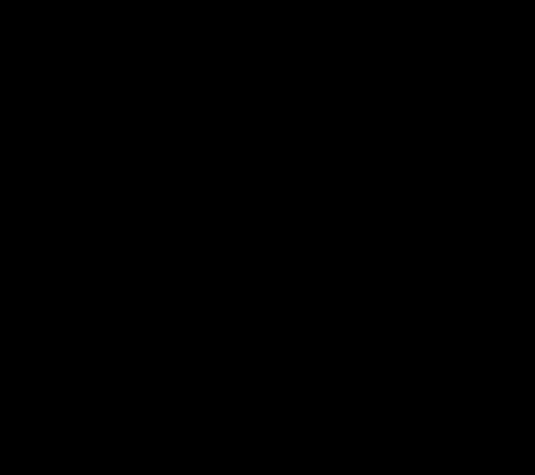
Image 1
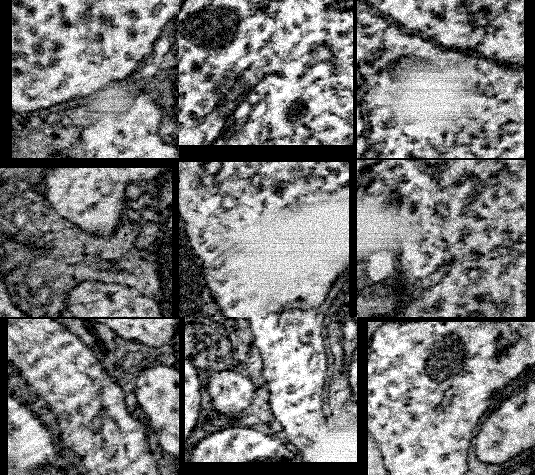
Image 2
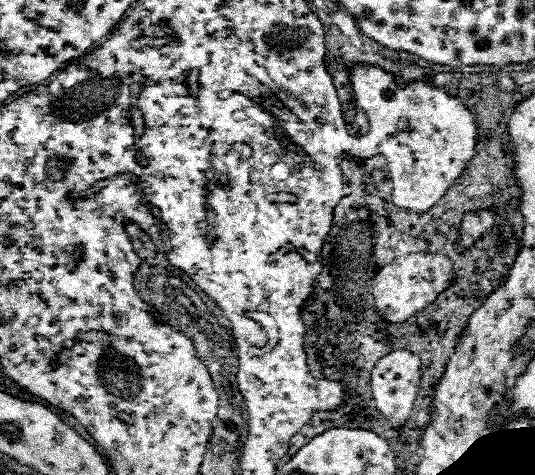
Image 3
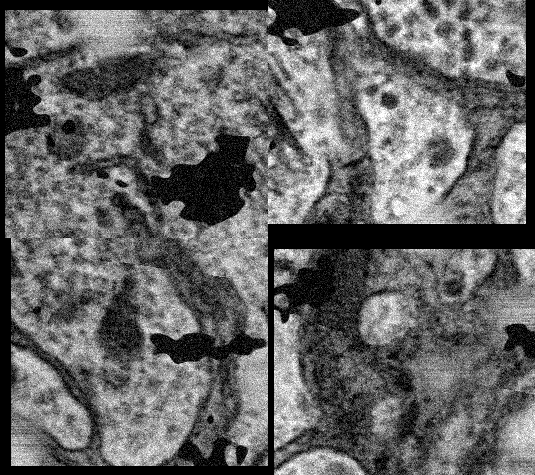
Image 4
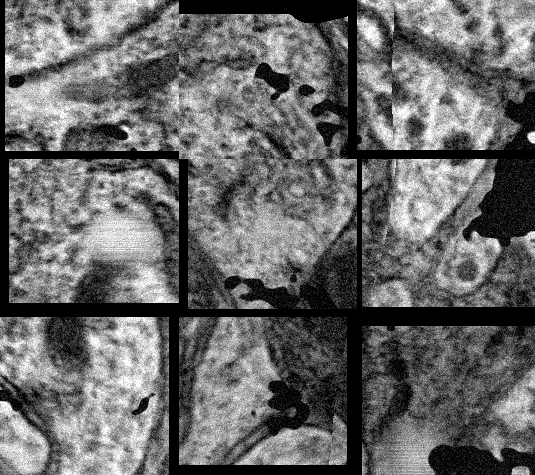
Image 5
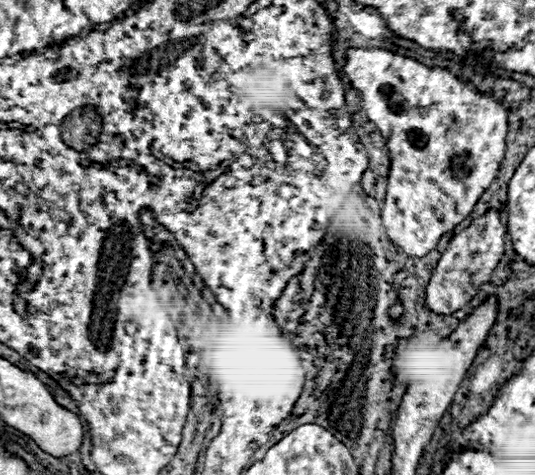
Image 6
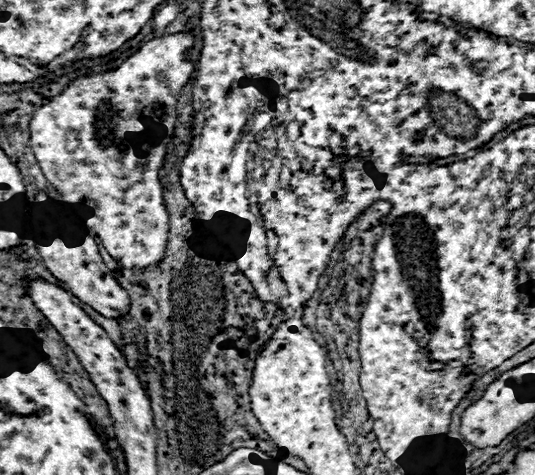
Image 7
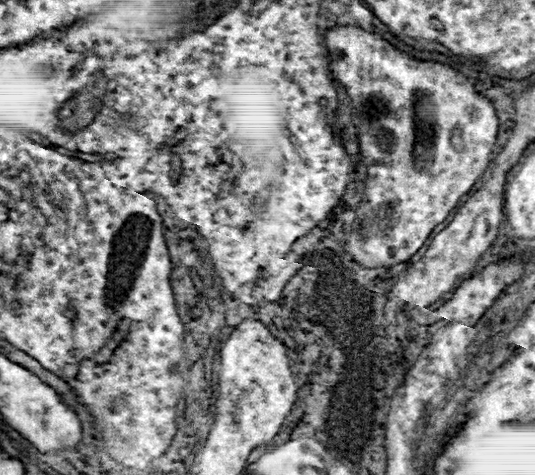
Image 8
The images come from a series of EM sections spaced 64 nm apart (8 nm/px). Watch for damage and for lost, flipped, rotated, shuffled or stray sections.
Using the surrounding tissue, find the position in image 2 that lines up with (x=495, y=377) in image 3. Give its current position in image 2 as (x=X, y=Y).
(x=73, y=415)

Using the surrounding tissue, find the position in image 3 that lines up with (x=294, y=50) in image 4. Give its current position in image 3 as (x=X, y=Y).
(x=286, y=60)

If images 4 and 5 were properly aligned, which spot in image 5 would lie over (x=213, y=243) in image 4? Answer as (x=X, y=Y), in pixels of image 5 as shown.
(x=233, y=256)

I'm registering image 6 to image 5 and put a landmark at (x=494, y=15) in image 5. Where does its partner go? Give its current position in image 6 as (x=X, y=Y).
(x=496, y=19)

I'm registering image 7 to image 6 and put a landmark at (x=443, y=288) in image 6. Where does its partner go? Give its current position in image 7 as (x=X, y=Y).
(x=98, y=286)

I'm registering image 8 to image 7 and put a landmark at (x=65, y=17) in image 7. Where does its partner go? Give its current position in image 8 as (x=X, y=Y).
(x=458, y=10)

